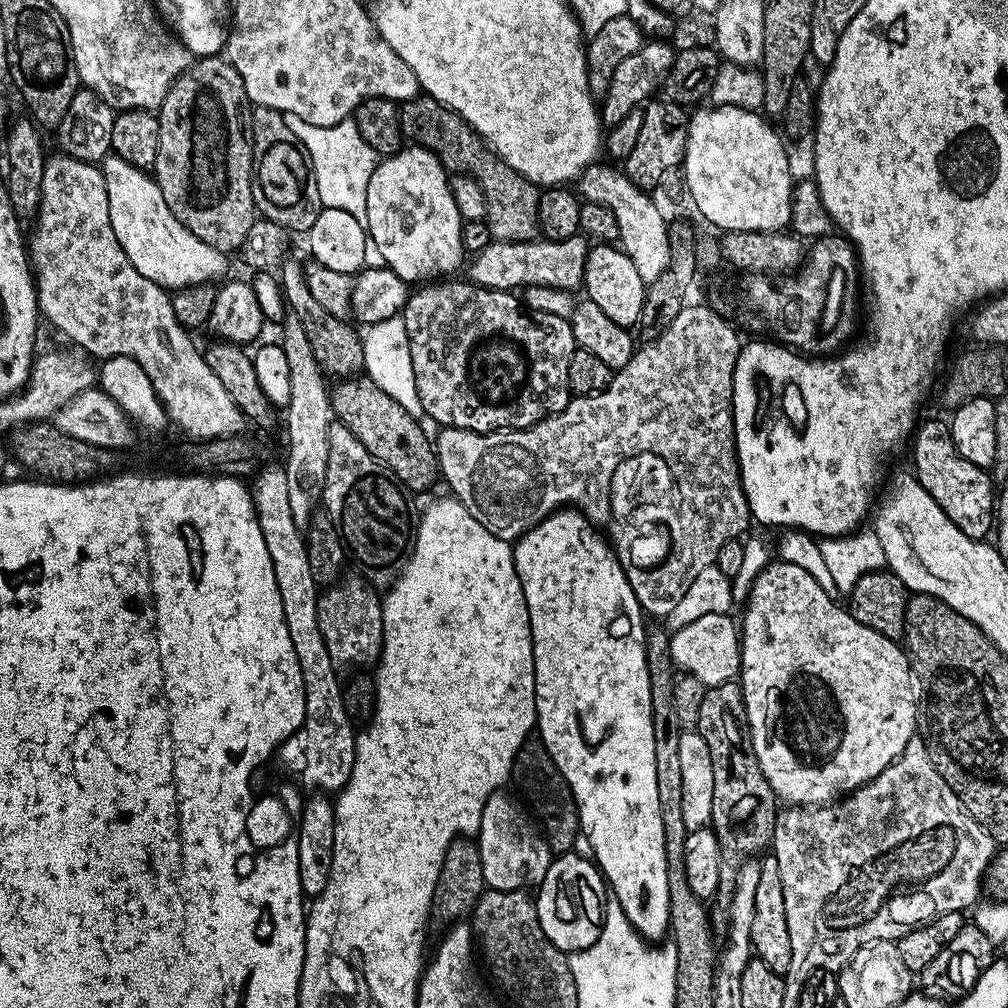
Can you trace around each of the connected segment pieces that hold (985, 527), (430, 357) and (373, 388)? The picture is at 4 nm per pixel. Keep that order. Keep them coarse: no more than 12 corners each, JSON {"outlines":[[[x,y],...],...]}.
{"outlines":[[[952,429],[911,437],[916,481],[975,540],[994,528],[994,481]],[[432,282],[402,313],[446,428],[528,428],[570,399],[571,323]],[[344,378],[333,417],[409,492],[426,491],[433,441],[373,380]]]}

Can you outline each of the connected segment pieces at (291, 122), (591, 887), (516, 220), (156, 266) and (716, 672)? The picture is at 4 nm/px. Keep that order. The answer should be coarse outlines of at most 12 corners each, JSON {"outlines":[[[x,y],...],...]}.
{"outlines":[[[355,119],[286,126],[306,146],[320,203],[366,221],[378,163]],[[557,855],[534,899],[565,954],[604,924],[606,881],[589,857]],[[427,94],[403,101],[405,141],[475,176],[493,240],[541,235],[541,189]],[[109,154],[110,226],[165,290],[221,279],[229,257],[174,218],[155,179]],[[729,613],[673,631],[670,654],[705,689],[740,674],[740,633]]]}

